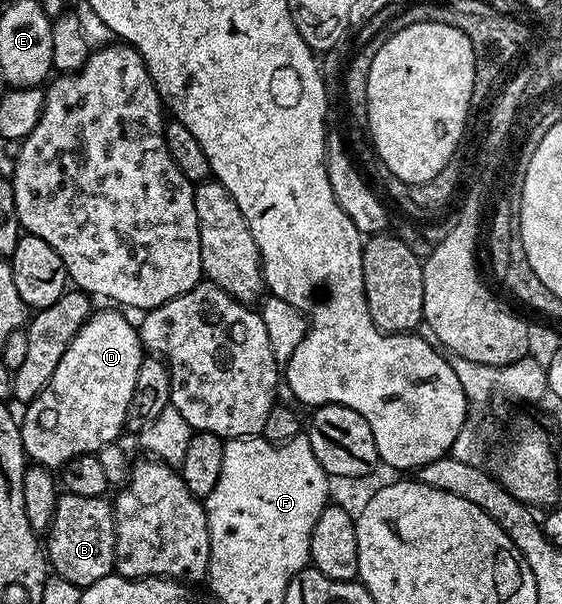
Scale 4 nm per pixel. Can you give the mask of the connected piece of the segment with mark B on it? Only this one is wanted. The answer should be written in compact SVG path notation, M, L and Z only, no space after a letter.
M62 493L57 499L57 511L47 531L47 537L49 537L49 542L47 538L47 562L52 573L82 588L103 580L115 570L113 565L115 556L114 507L110 503L108 506L105 501L104 497L92 498L91 496Z

